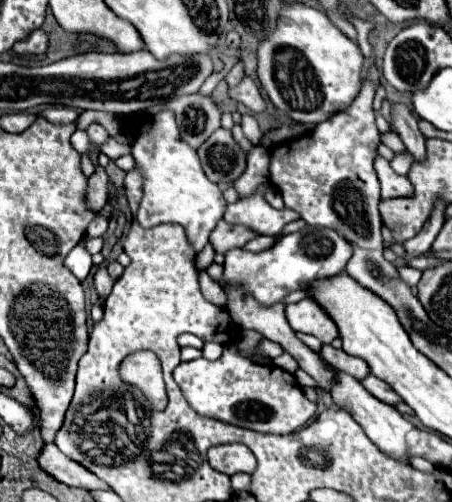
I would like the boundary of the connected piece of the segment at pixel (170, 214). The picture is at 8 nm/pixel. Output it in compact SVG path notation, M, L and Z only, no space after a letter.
M163 110L155 114L149 122L151 130L135 132L131 144L131 154L145 178L143 182L145 194L141 200L137 220L145 228L163 222L177 222L185 226L189 240L193 242L193 246L197 246L197 250L201 250L207 244L209 230L213 230L213 226L223 218L227 200L219 186L205 176L197 152L193 152L191 146L185 146L185 142L181 142L175 124L175 114L171 110Z

